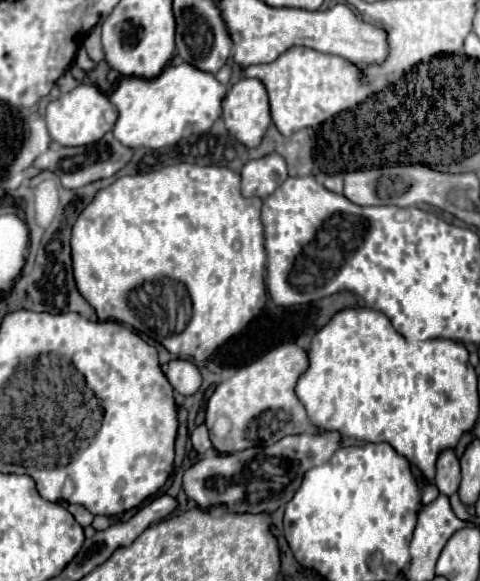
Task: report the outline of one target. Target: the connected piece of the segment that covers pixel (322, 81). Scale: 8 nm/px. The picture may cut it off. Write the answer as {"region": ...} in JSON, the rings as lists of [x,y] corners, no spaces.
{"region":[[[292,46],[270,64],[256,64],[242,70],[244,78],[258,78],[270,96],[272,122],[282,136],[296,130],[318,126],[334,114],[354,108],[370,94],[366,78],[358,76],[358,68],[348,60],[332,54],[322,54],[306,46]]]}

